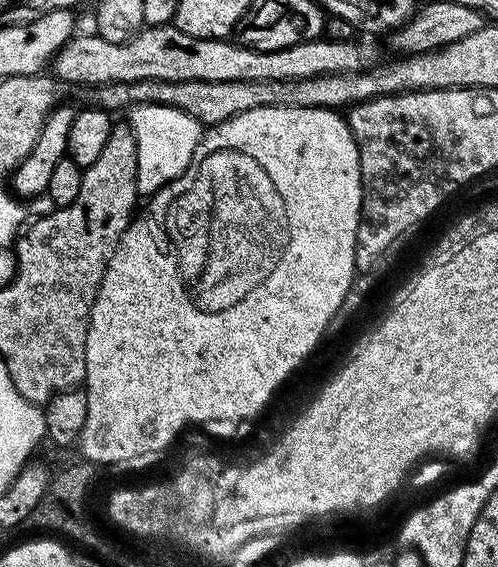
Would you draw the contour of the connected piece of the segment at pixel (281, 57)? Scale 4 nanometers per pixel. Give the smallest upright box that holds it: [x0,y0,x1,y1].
[53,24,376,85]

